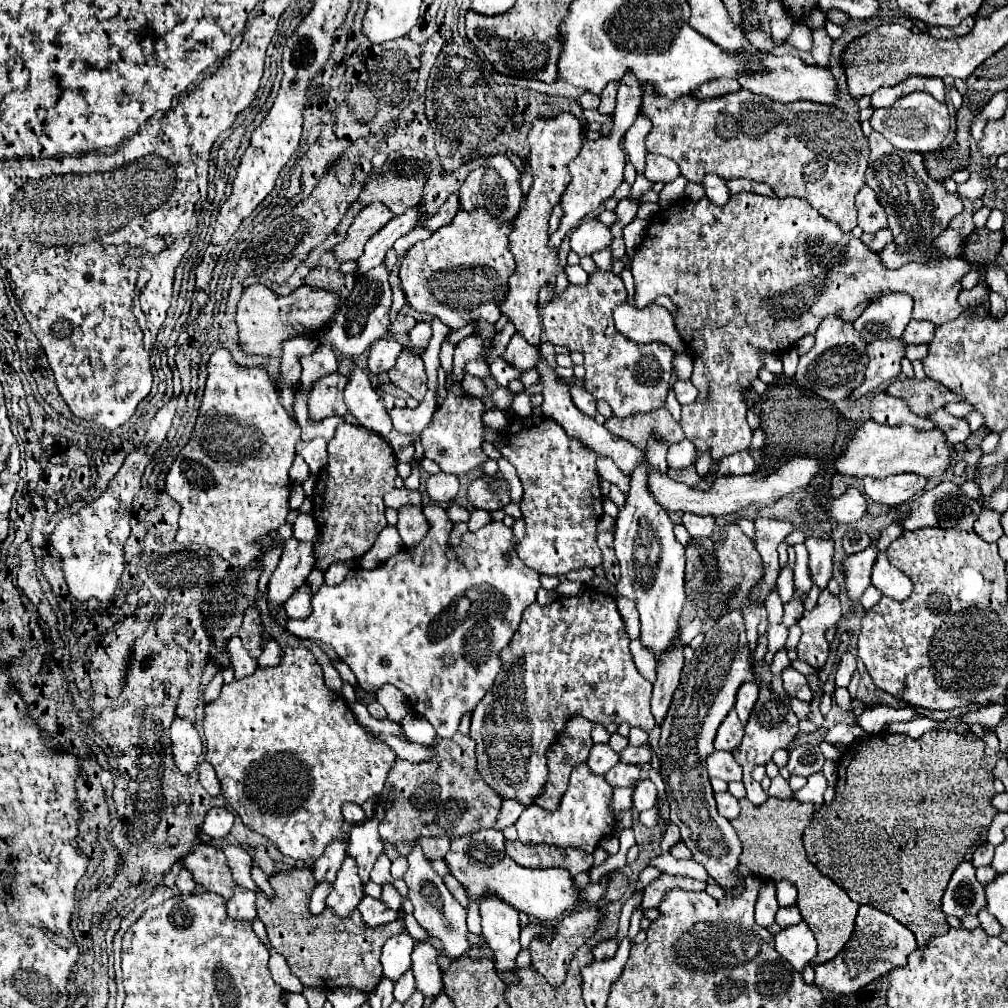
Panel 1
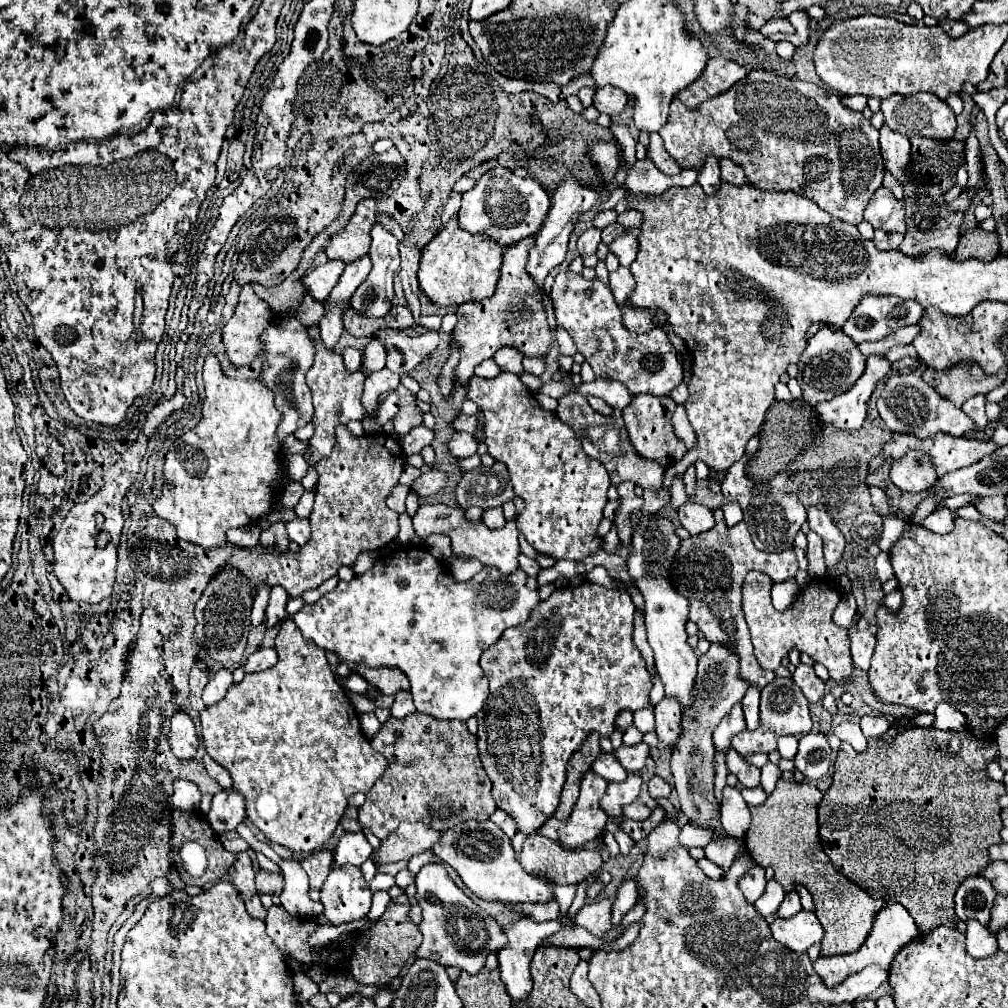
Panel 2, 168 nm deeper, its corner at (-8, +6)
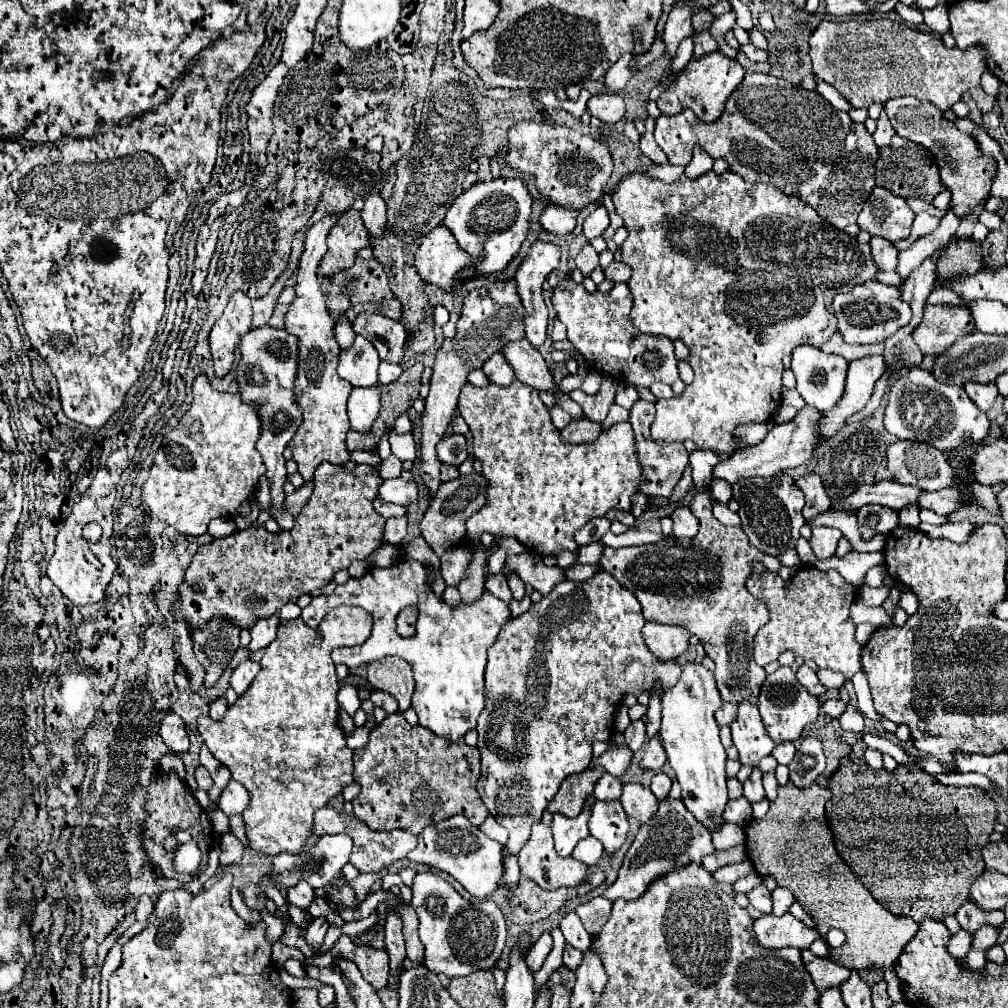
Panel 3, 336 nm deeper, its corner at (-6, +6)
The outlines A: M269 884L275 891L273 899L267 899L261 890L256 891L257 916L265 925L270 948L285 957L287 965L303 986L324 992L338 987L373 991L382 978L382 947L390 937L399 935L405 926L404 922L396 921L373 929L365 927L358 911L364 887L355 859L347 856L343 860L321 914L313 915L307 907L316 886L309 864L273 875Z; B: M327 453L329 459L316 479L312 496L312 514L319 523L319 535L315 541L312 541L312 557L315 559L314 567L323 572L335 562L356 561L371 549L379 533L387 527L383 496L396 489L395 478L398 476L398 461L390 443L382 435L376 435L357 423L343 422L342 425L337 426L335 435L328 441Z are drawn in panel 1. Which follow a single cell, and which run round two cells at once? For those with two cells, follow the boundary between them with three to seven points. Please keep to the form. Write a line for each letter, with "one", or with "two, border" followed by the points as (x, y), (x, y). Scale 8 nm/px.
A: two, border (325, 908), (340, 918), (347, 918), (357, 910)
B: one

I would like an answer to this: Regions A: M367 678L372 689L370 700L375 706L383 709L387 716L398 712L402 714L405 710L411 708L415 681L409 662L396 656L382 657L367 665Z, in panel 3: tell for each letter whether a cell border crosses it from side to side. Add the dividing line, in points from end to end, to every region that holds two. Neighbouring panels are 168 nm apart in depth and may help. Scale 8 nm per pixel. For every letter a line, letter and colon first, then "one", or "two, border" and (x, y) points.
A: two, border (372, 689), (388, 692), (396, 701), (398, 711)

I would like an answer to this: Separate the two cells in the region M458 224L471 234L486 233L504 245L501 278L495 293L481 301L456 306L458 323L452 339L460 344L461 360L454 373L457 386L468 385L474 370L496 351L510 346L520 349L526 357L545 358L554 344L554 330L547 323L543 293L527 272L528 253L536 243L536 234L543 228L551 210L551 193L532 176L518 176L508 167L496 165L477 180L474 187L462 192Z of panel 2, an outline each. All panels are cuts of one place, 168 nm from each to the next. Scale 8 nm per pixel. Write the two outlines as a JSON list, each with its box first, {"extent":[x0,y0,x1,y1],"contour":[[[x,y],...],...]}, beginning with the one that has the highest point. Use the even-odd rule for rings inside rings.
[{"extent":[458,165,551,247],"contour":[[[496,165],[477,180],[474,187],[462,192],[458,224],[471,234],[486,233],[504,247],[536,236],[551,210],[551,193],[532,176],[518,176],[508,167]]]},{"extent":[452,236,555,386],"contour":[[[533,236],[506,246],[495,293],[481,301],[456,306],[458,323],[452,331],[452,339],[461,347],[461,360],[454,371],[457,386],[468,385],[478,365],[493,358],[495,352],[505,346],[520,349],[524,356],[531,358],[545,358],[551,351],[555,331],[547,323],[543,293],[527,272],[528,253],[535,243],[536,236]]]}]

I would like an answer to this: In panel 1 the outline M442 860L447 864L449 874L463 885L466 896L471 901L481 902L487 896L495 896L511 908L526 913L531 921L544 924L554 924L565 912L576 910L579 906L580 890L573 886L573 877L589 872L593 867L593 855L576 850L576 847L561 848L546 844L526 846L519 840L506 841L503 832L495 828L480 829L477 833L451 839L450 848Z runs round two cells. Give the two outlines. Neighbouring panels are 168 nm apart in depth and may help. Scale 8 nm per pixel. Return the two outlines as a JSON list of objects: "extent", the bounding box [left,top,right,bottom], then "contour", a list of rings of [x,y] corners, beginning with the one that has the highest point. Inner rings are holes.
[{"extent":[442,828,580,924],"contour":[[[495,828],[480,829],[477,833],[470,833],[470,835],[450,840],[450,848],[448,848],[442,860],[447,864],[449,874],[463,885],[468,899],[481,902],[481,899],[487,896],[495,896],[510,905],[511,908],[526,913],[531,921],[544,924],[554,924],[565,912],[570,913],[576,910],[579,906],[580,890],[573,886],[573,877],[567,870],[561,868],[530,869],[520,867],[505,853],[504,842],[506,842],[506,839],[503,832],[497,831]]]},{"extent":[504,840,593,877],"contour":[[[519,840],[504,842],[505,853],[520,867],[530,869],[561,868],[572,877],[589,872],[593,867],[593,855],[576,847],[561,848],[538,844],[526,846]]]}]

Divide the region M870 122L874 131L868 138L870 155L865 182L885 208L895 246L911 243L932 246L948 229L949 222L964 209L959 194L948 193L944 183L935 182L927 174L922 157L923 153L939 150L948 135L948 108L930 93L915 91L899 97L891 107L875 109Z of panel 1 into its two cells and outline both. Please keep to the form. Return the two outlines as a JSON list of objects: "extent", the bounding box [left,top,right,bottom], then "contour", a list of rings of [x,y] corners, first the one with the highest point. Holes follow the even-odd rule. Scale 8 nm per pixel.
[{"extent":[870,91,950,154],"contour":[[[923,91],[903,95],[895,100],[891,107],[875,109],[870,122],[873,130],[882,134],[894,147],[922,154],[939,150],[950,129],[947,106]]]},{"extent":[865,131,964,246],"contour":[[[877,131],[869,135],[870,155],[865,182],[885,208],[888,228],[894,235],[895,246],[923,243],[932,246],[948,229],[949,222],[962,214],[964,204],[959,194],[946,191],[944,183],[935,182],[924,168],[922,153],[894,147]]]}]

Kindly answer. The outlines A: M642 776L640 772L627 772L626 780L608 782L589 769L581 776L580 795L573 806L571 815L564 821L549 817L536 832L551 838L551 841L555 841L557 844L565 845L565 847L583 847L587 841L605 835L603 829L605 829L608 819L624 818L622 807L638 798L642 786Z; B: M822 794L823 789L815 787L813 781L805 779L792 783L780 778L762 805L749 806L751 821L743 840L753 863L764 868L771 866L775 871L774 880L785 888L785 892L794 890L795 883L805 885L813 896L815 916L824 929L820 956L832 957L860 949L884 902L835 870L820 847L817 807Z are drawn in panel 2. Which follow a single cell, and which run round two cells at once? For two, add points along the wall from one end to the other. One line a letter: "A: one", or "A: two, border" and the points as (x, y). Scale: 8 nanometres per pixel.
A: two, border (608, 782), (599, 803), (600, 807), (610, 817)
B: one

